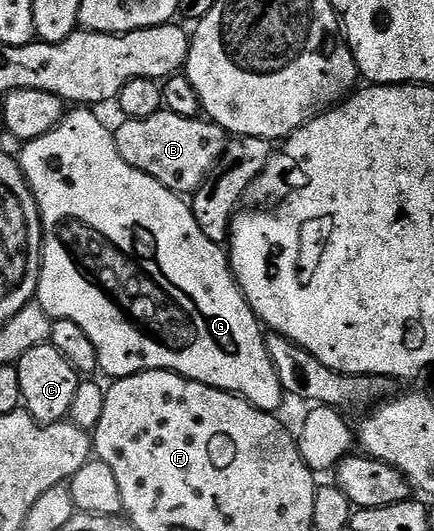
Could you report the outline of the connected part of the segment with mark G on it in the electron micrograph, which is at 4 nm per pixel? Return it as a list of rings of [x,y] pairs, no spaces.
[[[84,106],[73,107],[60,119],[58,126],[54,126],[54,130],[42,134],[42,138],[27,141],[18,157],[24,180],[36,199],[40,211],[40,228],[44,231],[44,246],[40,253],[40,281],[36,287],[35,299],[53,320],[69,320],[82,326],[86,338],[94,342],[99,371],[104,371],[108,378],[133,376],[139,372],[176,372],[187,380],[202,382],[223,392],[234,392],[263,412],[279,413],[279,408],[286,401],[286,393],[278,378],[278,370],[274,370],[274,362],[270,362],[265,329],[254,314],[250,302],[246,302],[234,278],[227,251],[221,245],[210,242],[206,234],[202,234],[202,226],[198,226],[189,201],[183,195],[162,186],[162,182],[150,178],[150,174],[142,174],[142,170],[130,166],[130,162],[126,162],[126,158],[118,154],[113,129],[108,129],[92,112],[95,111]]]

